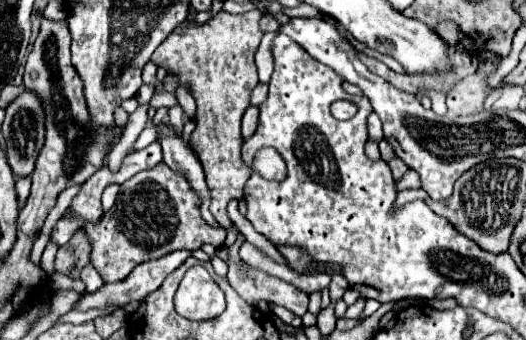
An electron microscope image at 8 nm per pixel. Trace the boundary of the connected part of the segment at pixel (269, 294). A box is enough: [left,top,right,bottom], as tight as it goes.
[227,233,309,317]

